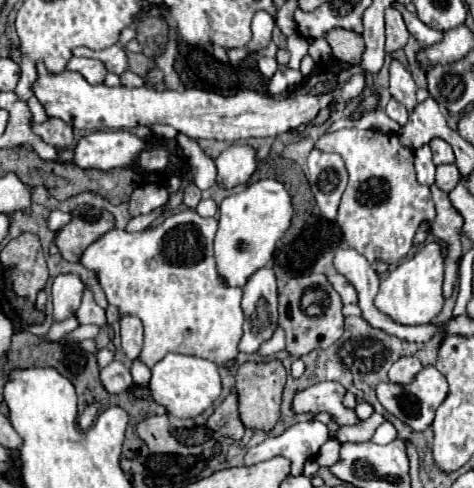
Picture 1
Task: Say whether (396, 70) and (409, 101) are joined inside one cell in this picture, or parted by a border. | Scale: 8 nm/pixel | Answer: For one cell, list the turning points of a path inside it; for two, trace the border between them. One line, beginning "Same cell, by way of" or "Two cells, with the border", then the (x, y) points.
Same cell, by way of (405, 77)

